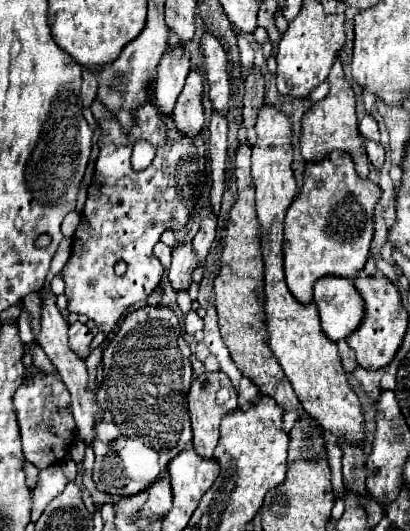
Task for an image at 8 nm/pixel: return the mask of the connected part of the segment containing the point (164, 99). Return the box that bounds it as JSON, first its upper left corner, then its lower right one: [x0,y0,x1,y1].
[154,46,190,118]

